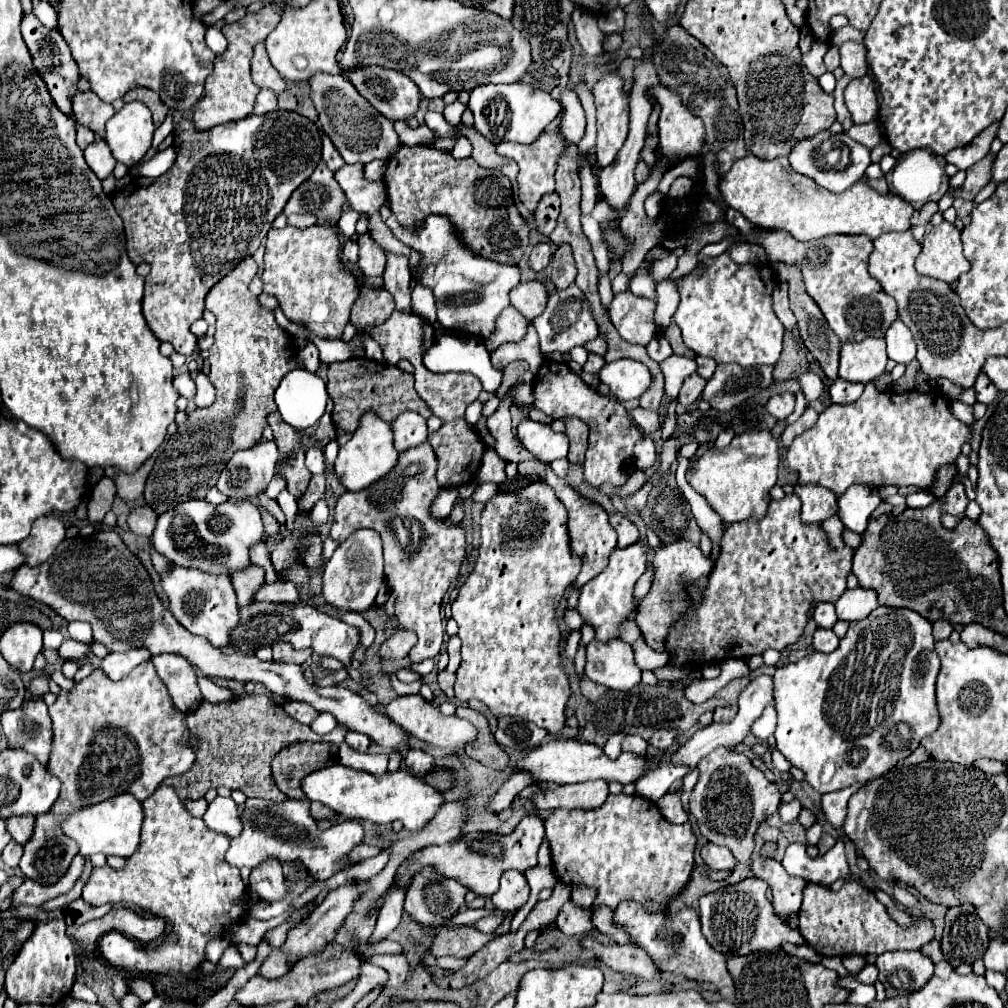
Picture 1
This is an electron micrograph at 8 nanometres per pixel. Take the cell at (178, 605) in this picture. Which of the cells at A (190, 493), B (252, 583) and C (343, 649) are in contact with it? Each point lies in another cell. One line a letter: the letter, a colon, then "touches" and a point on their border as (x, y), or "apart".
A: apart
B: touches (234, 590)
C: touches (234, 627)

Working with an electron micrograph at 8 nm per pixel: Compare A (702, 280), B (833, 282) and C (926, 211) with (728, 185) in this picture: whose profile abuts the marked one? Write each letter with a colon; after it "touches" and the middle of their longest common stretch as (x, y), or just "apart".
A: apart
B: touches (791, 234)
C: touches (910, 217)

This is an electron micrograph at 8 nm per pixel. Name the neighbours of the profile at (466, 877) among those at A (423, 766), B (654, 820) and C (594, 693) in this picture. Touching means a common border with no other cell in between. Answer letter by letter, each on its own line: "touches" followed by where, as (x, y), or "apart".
A: apart
B: touches (544, 826)
C: apart

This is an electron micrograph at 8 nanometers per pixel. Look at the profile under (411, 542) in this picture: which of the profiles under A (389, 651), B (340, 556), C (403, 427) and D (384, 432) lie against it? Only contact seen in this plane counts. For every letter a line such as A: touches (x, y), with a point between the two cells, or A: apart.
A: touches (416, 638)
B: touches (381, 543)
C: touches (413, 446)
D: touches (376, 479)

